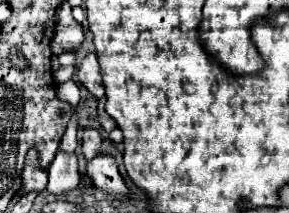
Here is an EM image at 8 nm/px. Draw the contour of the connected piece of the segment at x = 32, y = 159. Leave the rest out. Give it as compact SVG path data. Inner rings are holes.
M28 150L24 168L26 170L22 170L22 186L18 192L42 192L46 188L48 174L46 170L38 170L38 150Z

